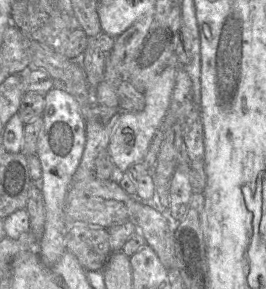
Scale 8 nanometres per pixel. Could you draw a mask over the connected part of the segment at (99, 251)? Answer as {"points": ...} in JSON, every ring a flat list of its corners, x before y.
{"points":[[88,224,70,225,65,246,86,271,102,271,112,253,108,229]]}

